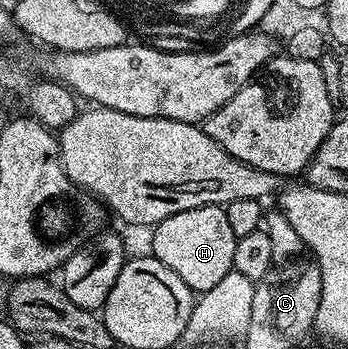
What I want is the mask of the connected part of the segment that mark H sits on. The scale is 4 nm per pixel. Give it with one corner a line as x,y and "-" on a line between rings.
201,206
200,208
188,208
188,212
176,212
176,216
168,216
168,220
158,223
153,227
152,234
154,239
151,240
150,246
153,257
159,258
188,288
195,292
205,292
216,288
224,276
234,268
234,257
236,256
236,244
238,237
232,232
232,227
228,225
228,216
225,209
221,206

